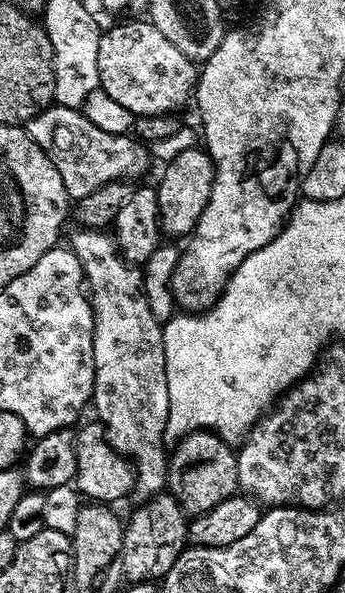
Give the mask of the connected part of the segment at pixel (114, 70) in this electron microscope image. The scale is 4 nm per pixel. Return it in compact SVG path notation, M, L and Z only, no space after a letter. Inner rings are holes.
M122 23L108 30L99 41L99 81L101 90L120 101L124 109L139 115L169 115L191 102L196 91L199 68L195 60L184 57L153 23Z

